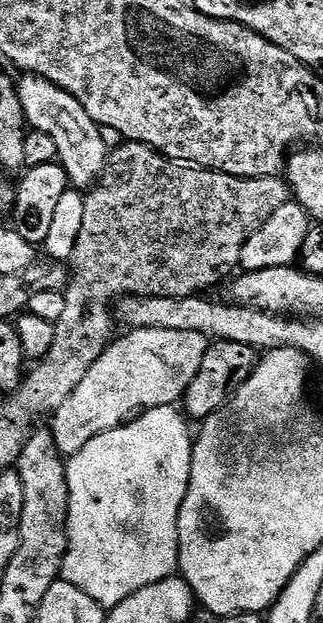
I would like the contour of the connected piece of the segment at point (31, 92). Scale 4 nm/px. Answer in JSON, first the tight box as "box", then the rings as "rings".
{"box":[18,74,109,190],"rings":[[[24,74],[18,80],[18,98],[22,102],[22,110],[26,110],[29,129],[41,132],[52,139],[56,147],[55,159],[68,176],[68,183],[73,189],[87,190],[100,179],[104,168],[108,164],[109,149],[106,142],[102,142],[100,125],[86,114],[82,102],[74,98],[66,90],[54,86],[41,76]]]}

